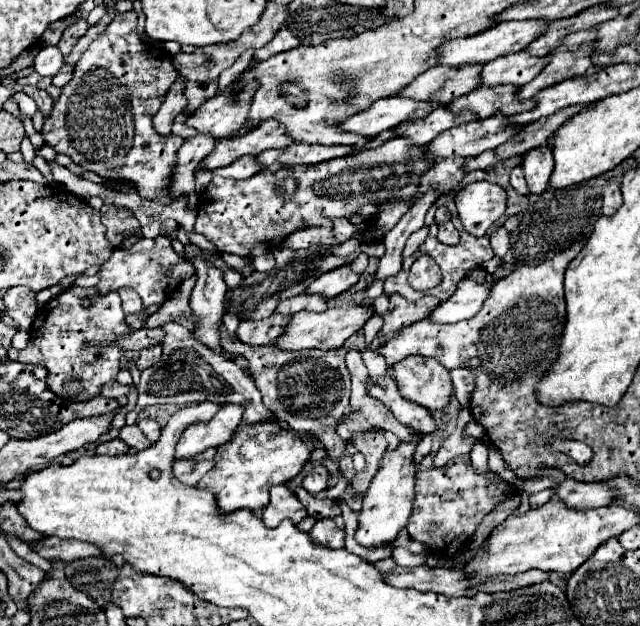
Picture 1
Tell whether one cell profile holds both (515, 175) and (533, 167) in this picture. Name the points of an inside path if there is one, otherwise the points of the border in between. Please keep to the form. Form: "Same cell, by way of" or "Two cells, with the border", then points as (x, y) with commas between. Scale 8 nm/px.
Two cells, with the border (522, 166), (529, 194)

